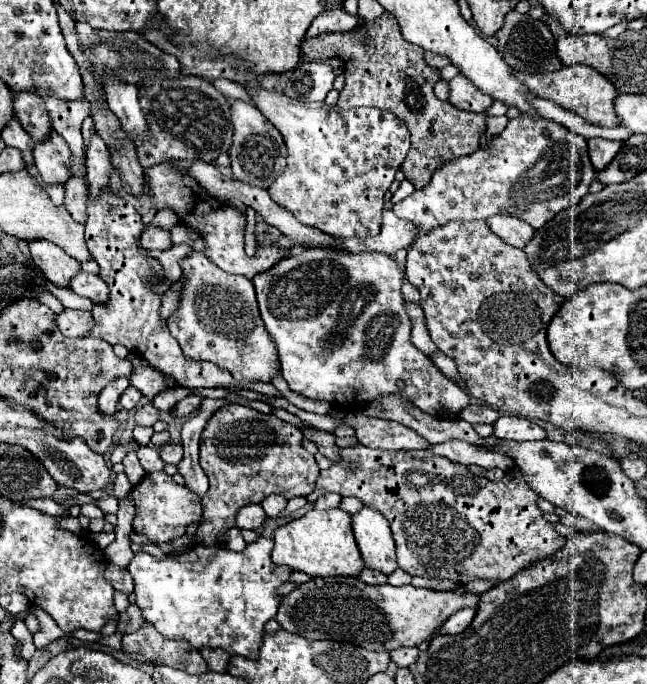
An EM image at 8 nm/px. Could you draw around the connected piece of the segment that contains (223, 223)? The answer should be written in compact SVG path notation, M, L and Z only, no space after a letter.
M160 162L154 164L152 168L144 170L144 178L148 184L148 194L150 194L150 202L154 210L164 210L170 208L178 214L180 224L198 230L206 250L204 254L222 270L226 270L228 274L242 274L246 278L254 278L260 272L270 270L276 262L280 262L282 258L288 258L292 254L292 250L282 250L276 248L272 244L258 244L256 242L256 254L248 256L244 252L244 226L246 226L246 216L242 210L238 210L232 202L220 202L214 196L210 196L206 190L202 190L198 186L198 182L190 176L186 176L186 170L180 168L178 164L170 164L170 162Z

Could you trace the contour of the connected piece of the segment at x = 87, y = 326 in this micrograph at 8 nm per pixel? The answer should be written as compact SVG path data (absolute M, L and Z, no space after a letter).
M62 310L54 320L64 336L86 336L94 328L94 320L82 310Z

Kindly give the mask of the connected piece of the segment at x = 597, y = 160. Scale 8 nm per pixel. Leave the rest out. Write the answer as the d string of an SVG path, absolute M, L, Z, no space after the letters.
M590 138L588 152L590 152L590 160L594 164L594 170L600 172L602 168L606 168L606 164L610 164L610 160L618 154L620 148L622 148L622 142L604 140L604 138Z

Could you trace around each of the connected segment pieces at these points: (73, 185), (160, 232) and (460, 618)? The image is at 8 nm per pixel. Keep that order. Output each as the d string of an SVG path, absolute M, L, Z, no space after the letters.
M72 178L66 184L66 210L78 224L86 224L86 184L84 178Z
M148 226L144 232L142 232L142 238L140 238L140 246L150 250L168 250L172 246L172 240L170 240L170 232L164 230L164 228L152 228Z
M462 608L462 610L454 612L454 614L442 624L442 630L444 630L446 634L460 634L460 632L464 632L464 630L470 626L474 614L476 614L474 608Z

